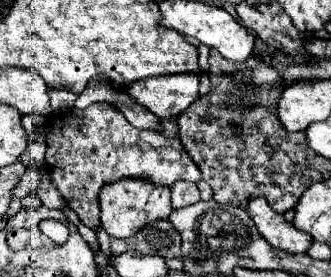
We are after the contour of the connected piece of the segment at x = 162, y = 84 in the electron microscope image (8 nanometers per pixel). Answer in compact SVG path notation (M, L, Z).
M202 44L200 52L200 72L198 74L174 74L160 78L138 80L128 86L128 94L136 102L160 118L178 118L192 102L200 98L200 74L208 72L208 48Z

